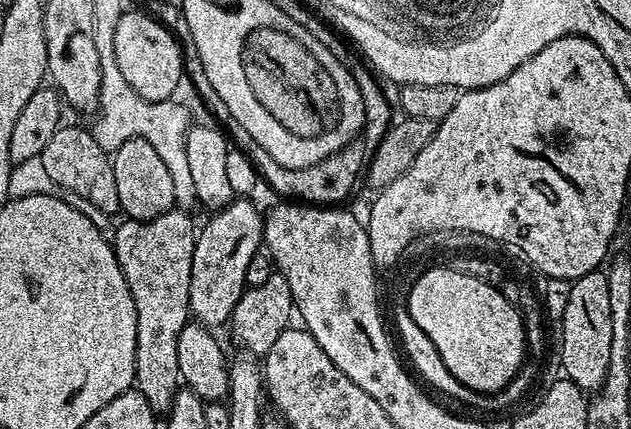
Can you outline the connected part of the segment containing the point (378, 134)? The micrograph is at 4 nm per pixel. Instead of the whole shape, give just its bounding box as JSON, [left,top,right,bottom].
[181,42,395,206]

